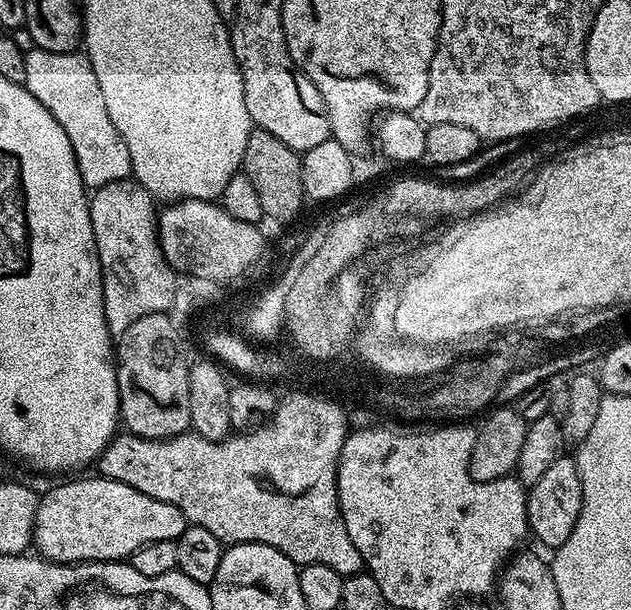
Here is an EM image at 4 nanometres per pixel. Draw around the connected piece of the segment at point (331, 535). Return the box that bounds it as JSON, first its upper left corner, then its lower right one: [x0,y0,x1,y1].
[98,429,364,577]

